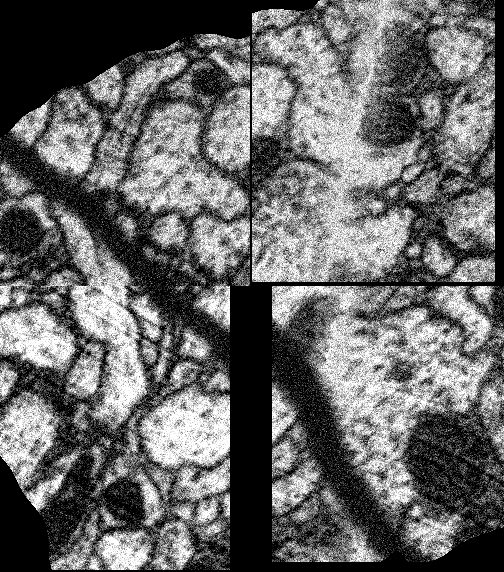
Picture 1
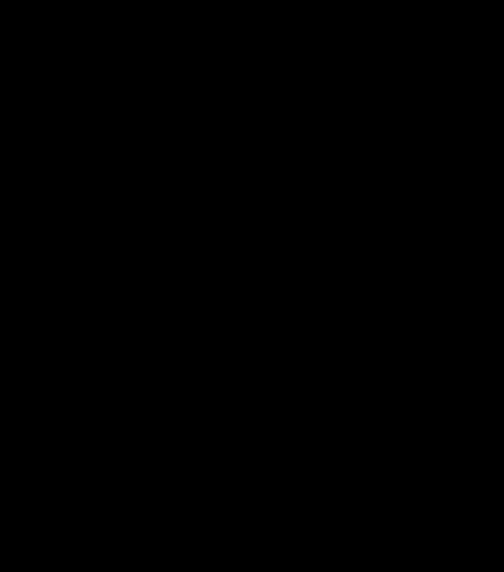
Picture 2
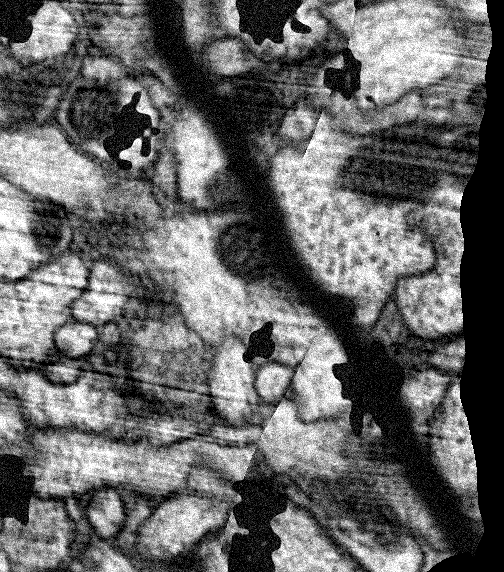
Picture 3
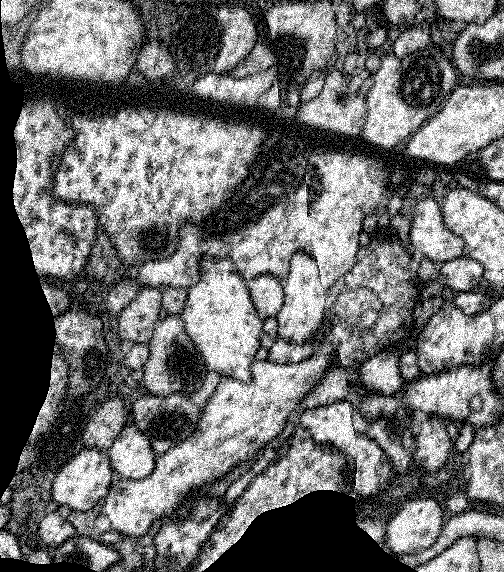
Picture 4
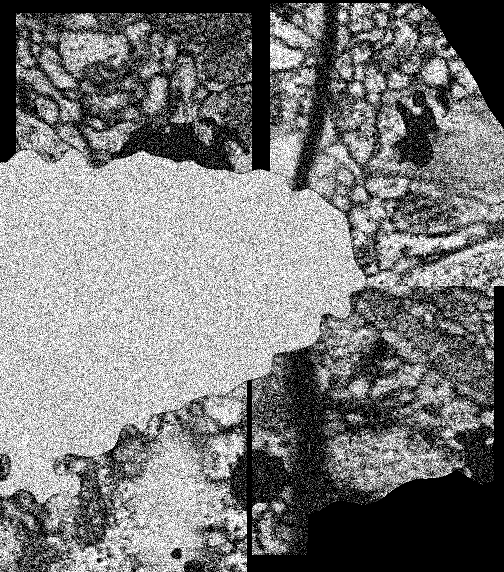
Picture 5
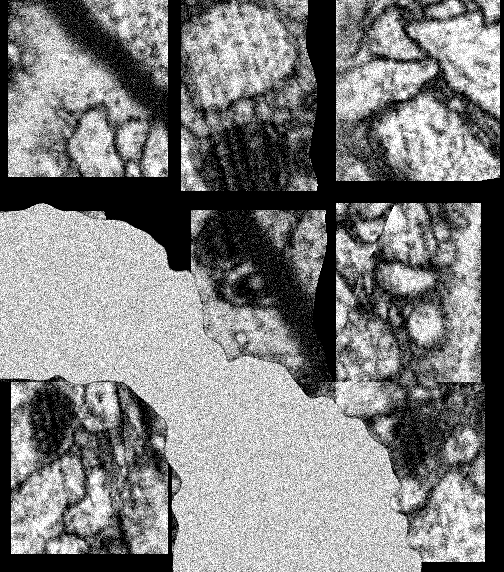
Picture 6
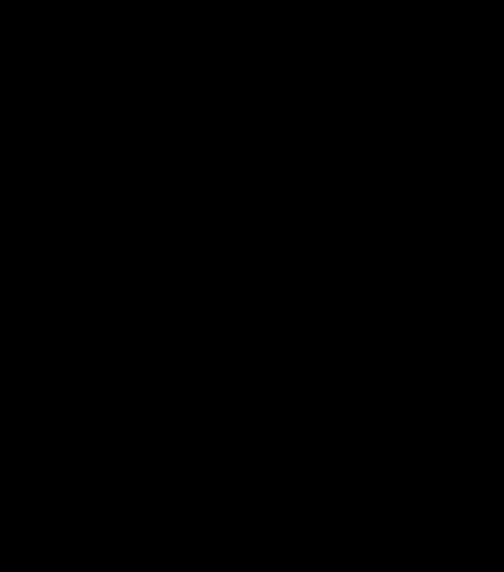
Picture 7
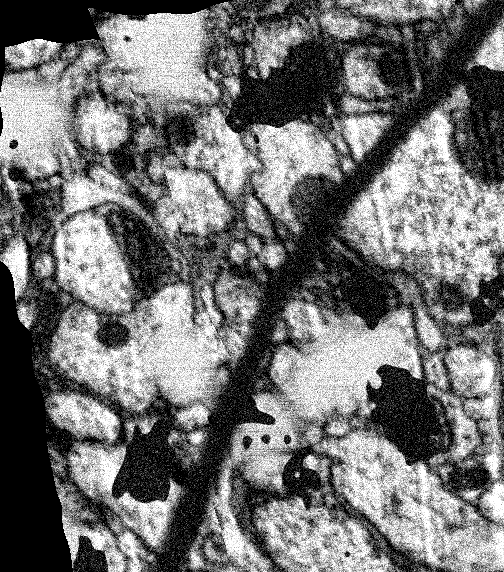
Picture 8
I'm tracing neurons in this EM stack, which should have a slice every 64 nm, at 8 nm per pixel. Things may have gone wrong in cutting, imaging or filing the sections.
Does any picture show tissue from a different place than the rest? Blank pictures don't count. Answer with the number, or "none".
5

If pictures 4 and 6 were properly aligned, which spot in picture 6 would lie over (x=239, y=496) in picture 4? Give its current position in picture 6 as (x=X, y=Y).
(x=491, y=143)

